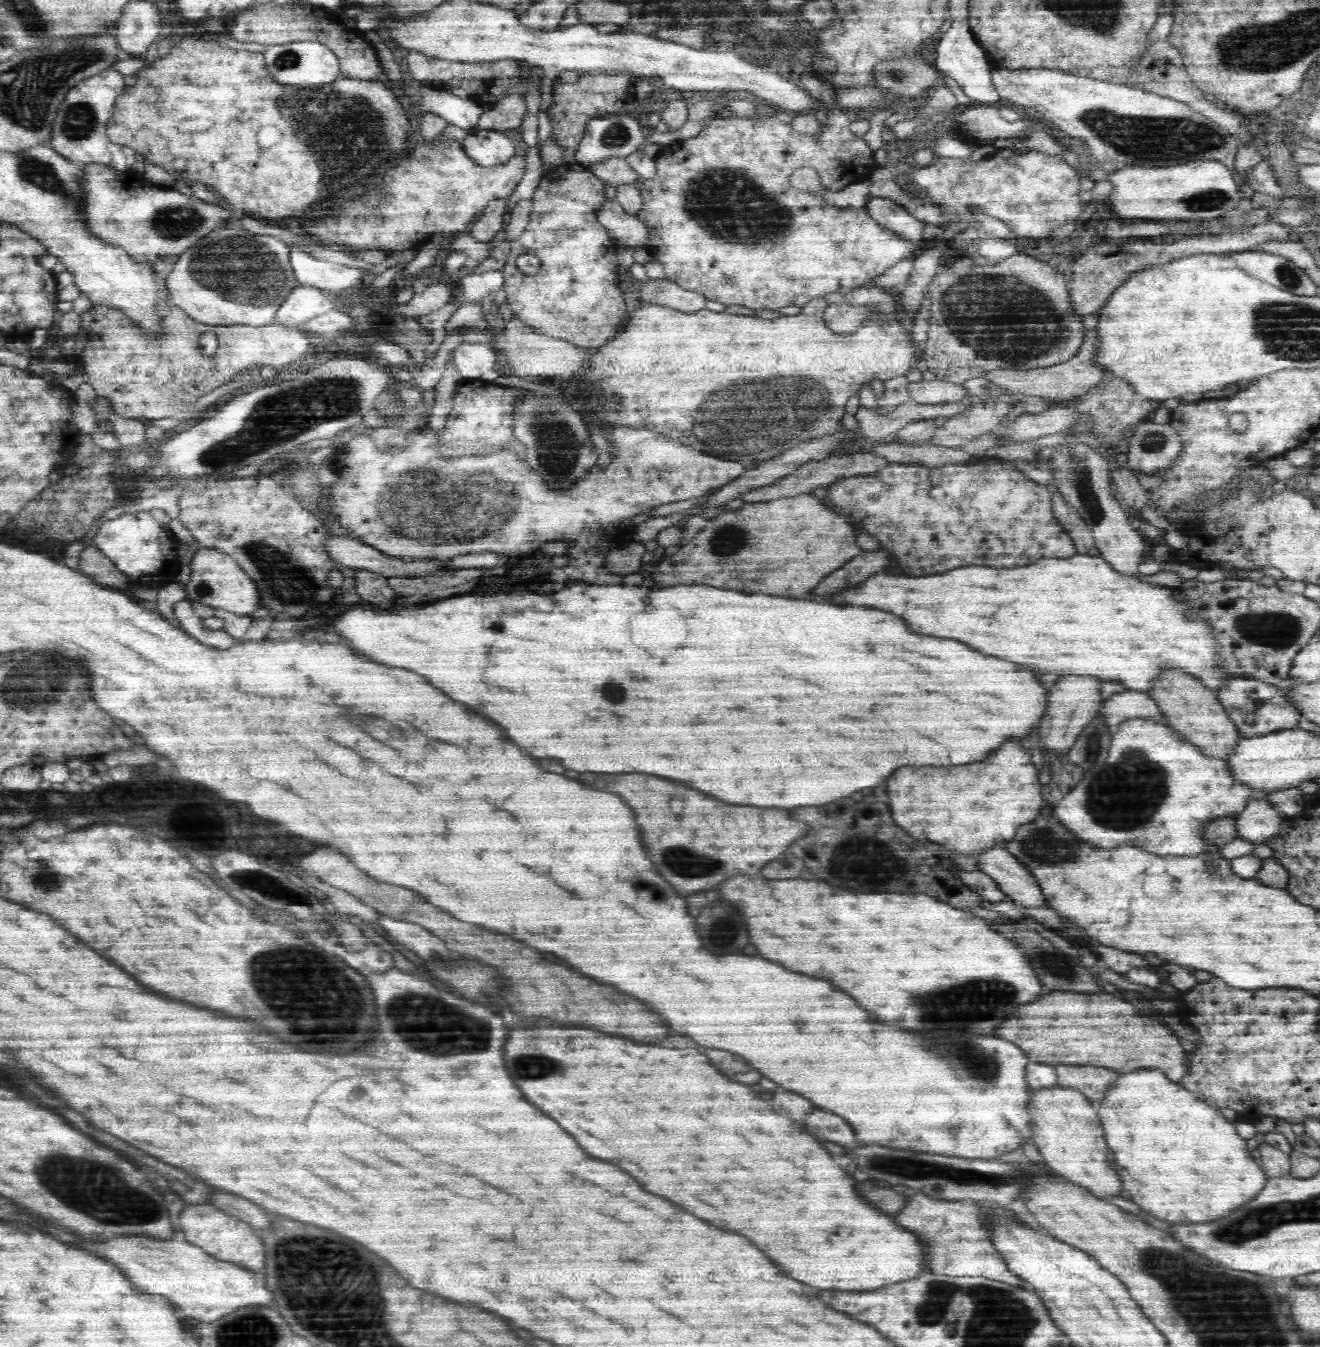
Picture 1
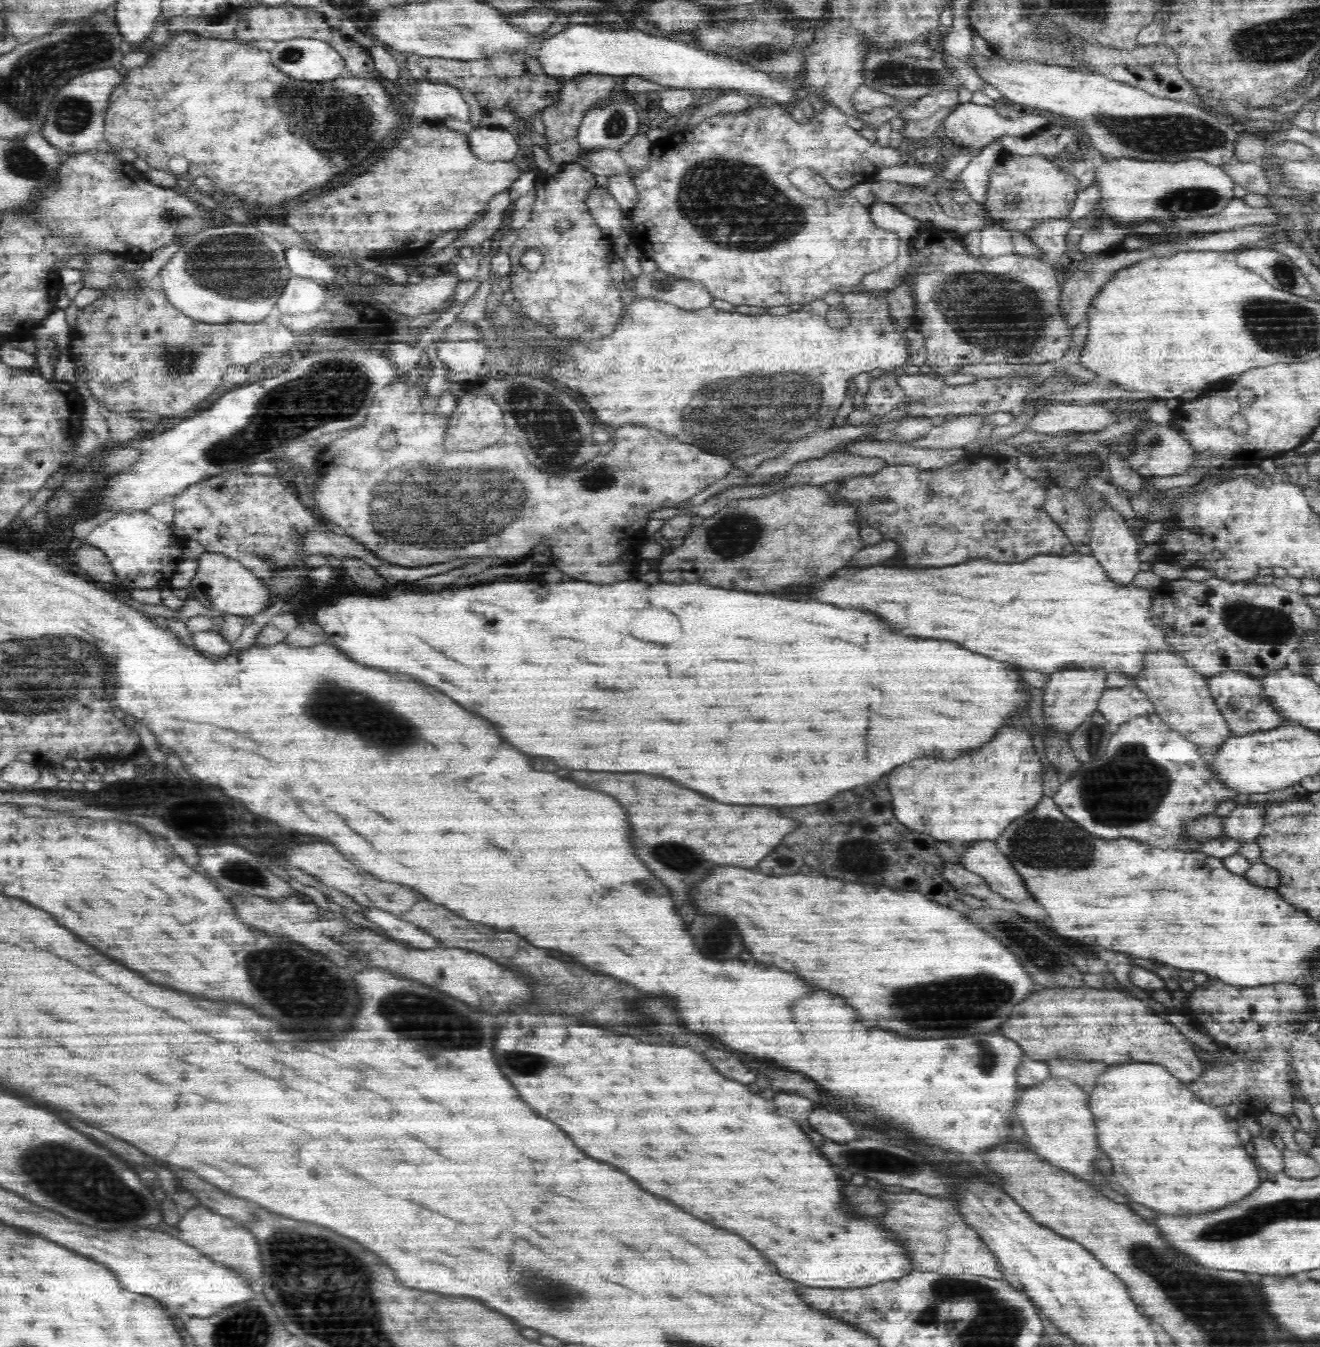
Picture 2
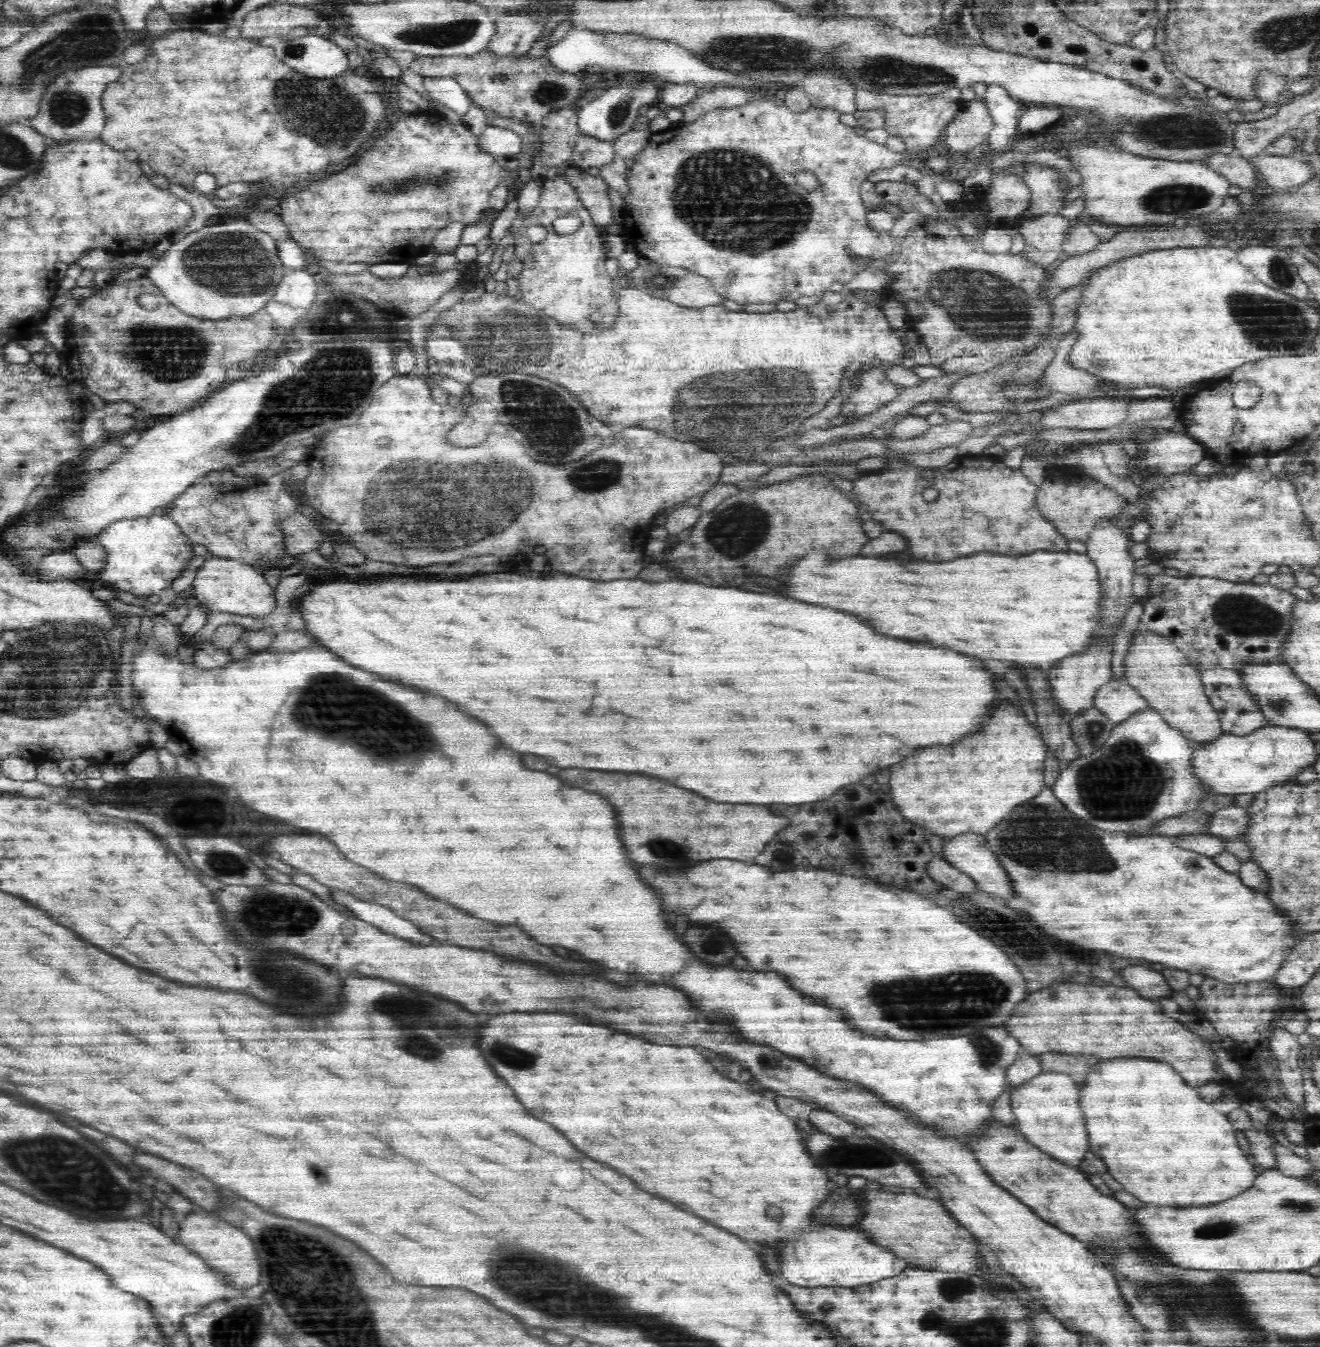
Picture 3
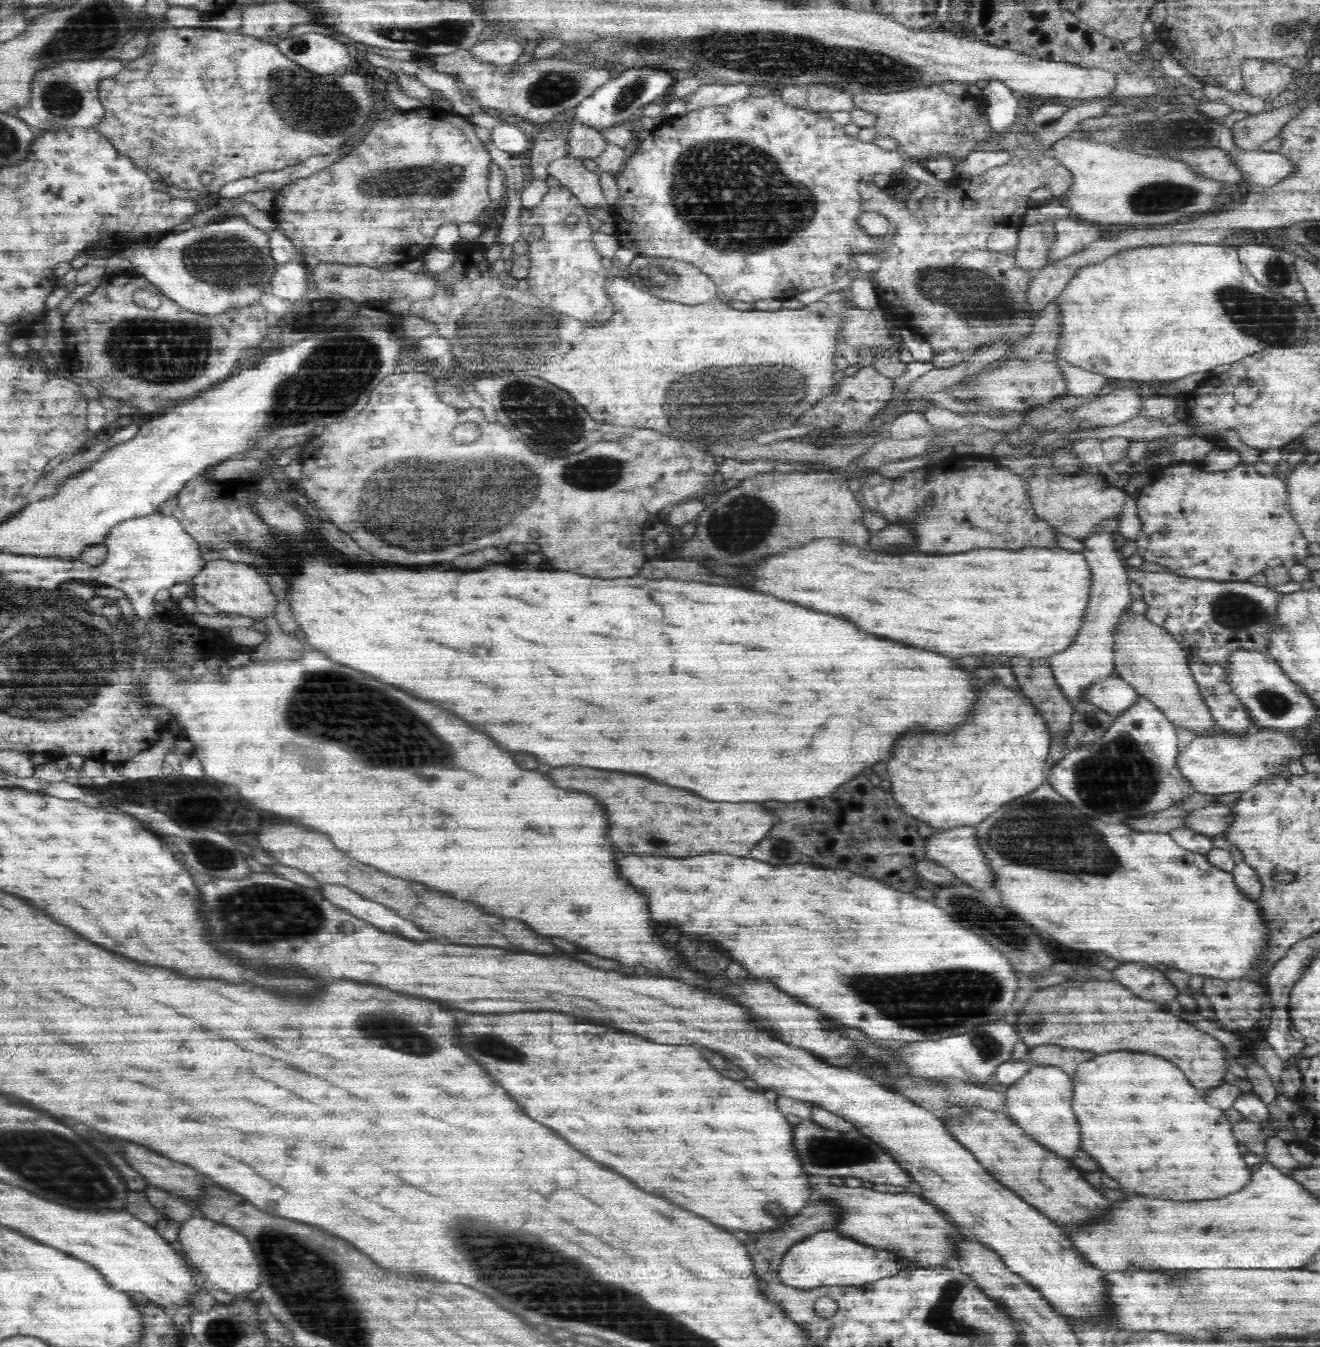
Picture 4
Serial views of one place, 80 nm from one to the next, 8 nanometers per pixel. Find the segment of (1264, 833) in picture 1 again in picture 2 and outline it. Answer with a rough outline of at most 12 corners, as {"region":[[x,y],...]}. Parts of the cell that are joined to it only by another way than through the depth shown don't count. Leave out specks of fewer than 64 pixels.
{"region":[[1238,805],[1220,816],[1223,837],[1254,842],[1263,826],[1260,807]]}

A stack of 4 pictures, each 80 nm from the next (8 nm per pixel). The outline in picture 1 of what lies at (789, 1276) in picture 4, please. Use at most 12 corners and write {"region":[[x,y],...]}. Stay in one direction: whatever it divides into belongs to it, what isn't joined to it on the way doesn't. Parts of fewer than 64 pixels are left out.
{"region":[[520,1020],[524,1098],[786,1276],[920,1248],[704,1054]]}

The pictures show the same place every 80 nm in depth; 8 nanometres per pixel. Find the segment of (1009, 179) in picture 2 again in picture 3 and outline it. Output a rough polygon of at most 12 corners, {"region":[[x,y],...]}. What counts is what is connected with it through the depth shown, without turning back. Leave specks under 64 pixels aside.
{"region":[[1032,167],[1028,213],[1056,215],[1063,208],[1056,173]]}

